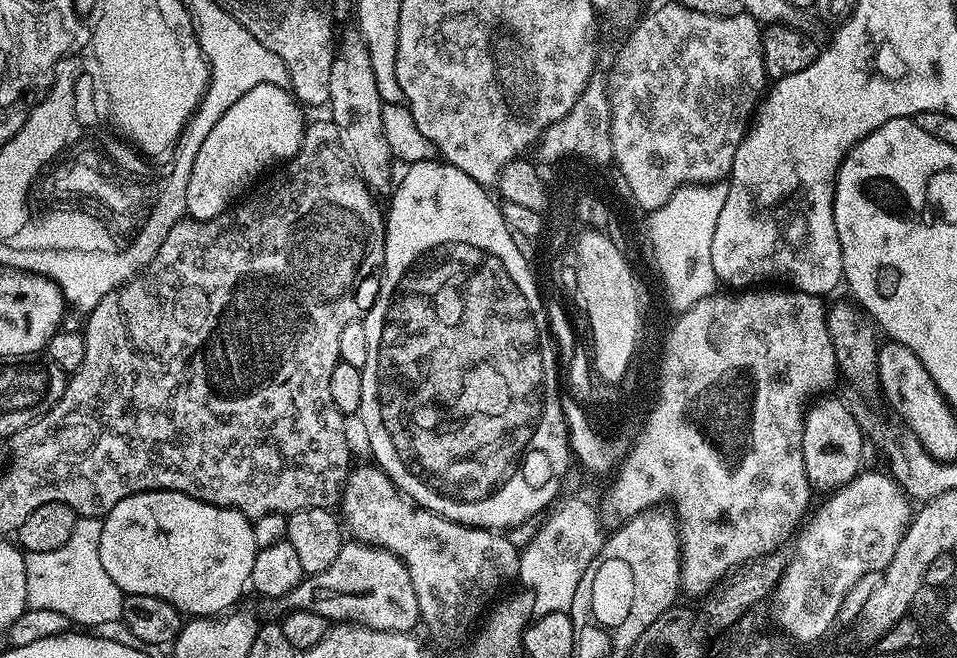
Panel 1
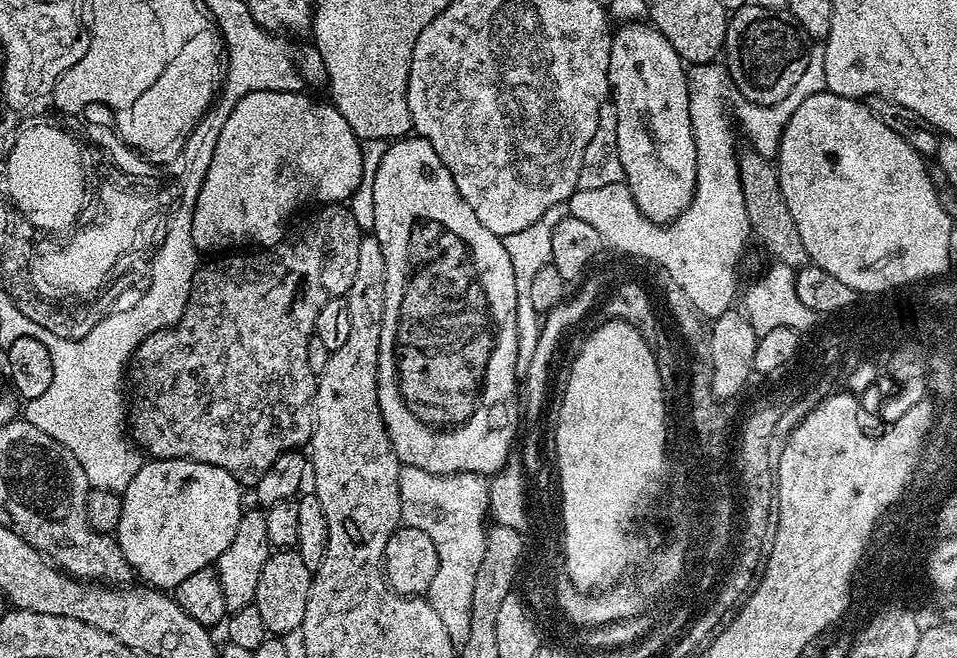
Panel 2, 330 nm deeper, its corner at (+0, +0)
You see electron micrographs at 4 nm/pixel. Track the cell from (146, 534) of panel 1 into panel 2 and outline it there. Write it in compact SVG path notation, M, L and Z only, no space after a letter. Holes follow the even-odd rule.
M149 459L141 463L138 474L130 478L130 486L126 486L120 496L122 518L118 521L114 539L120 544L122 554L133 573L137 577L141 576L145 585L161 590L174 590L178 582L190 578L190 574L213 567L222 550L230 546L238 531L242 511L240 492L242 485L218 466L193 460Z

